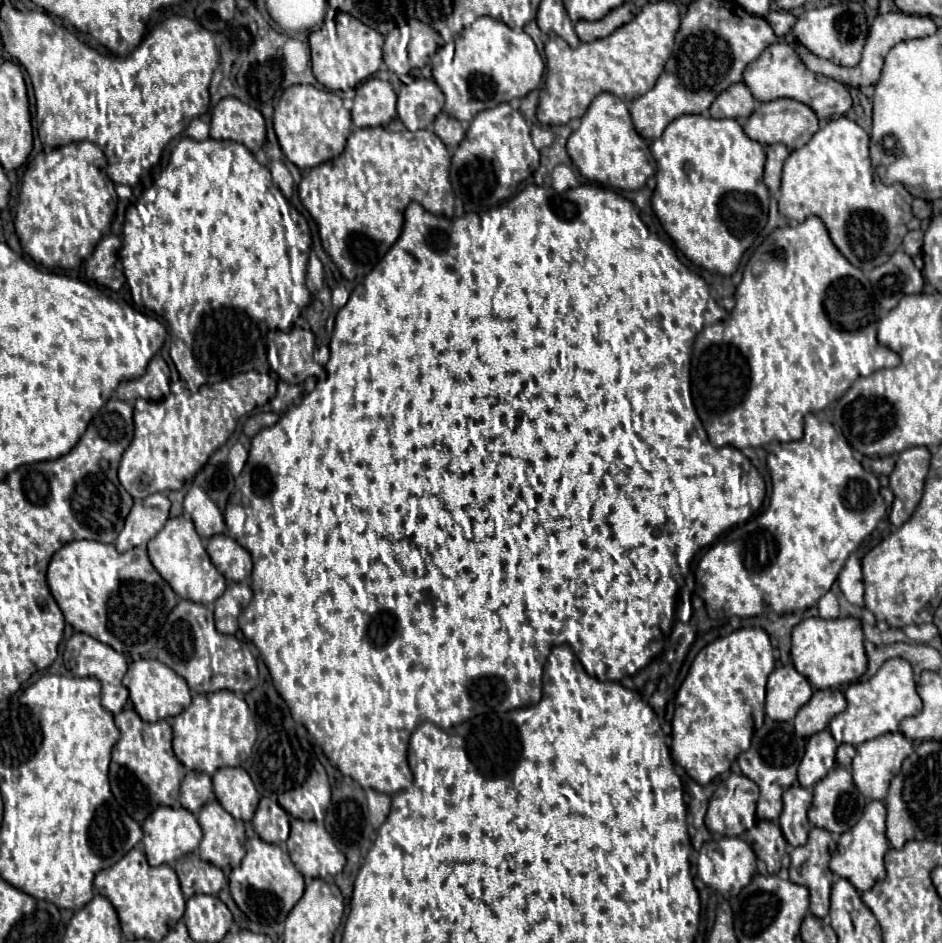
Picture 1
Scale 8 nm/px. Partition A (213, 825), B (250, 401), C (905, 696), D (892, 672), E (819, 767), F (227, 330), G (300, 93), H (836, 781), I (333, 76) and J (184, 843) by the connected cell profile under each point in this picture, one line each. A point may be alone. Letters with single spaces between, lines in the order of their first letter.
A
B
C D
E
F
G
H
I
J

